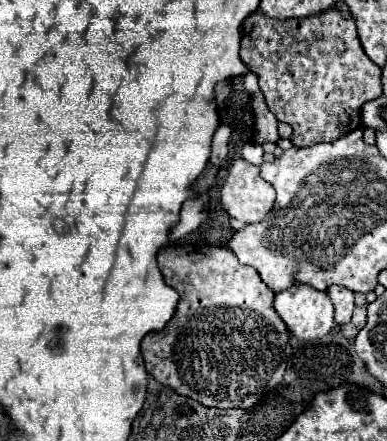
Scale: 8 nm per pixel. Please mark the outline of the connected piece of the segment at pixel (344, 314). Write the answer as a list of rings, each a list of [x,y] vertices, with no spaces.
[[[331,285],[327,289],[327,295],[329,299],[333,301],[335,305],[335,323],[337,325],[345,325],[351,321],[351,315],[353,315],[353,309],[355,309],[355,303],[353,303],[353,293],[345,287],[339,287],[339,285]]]

